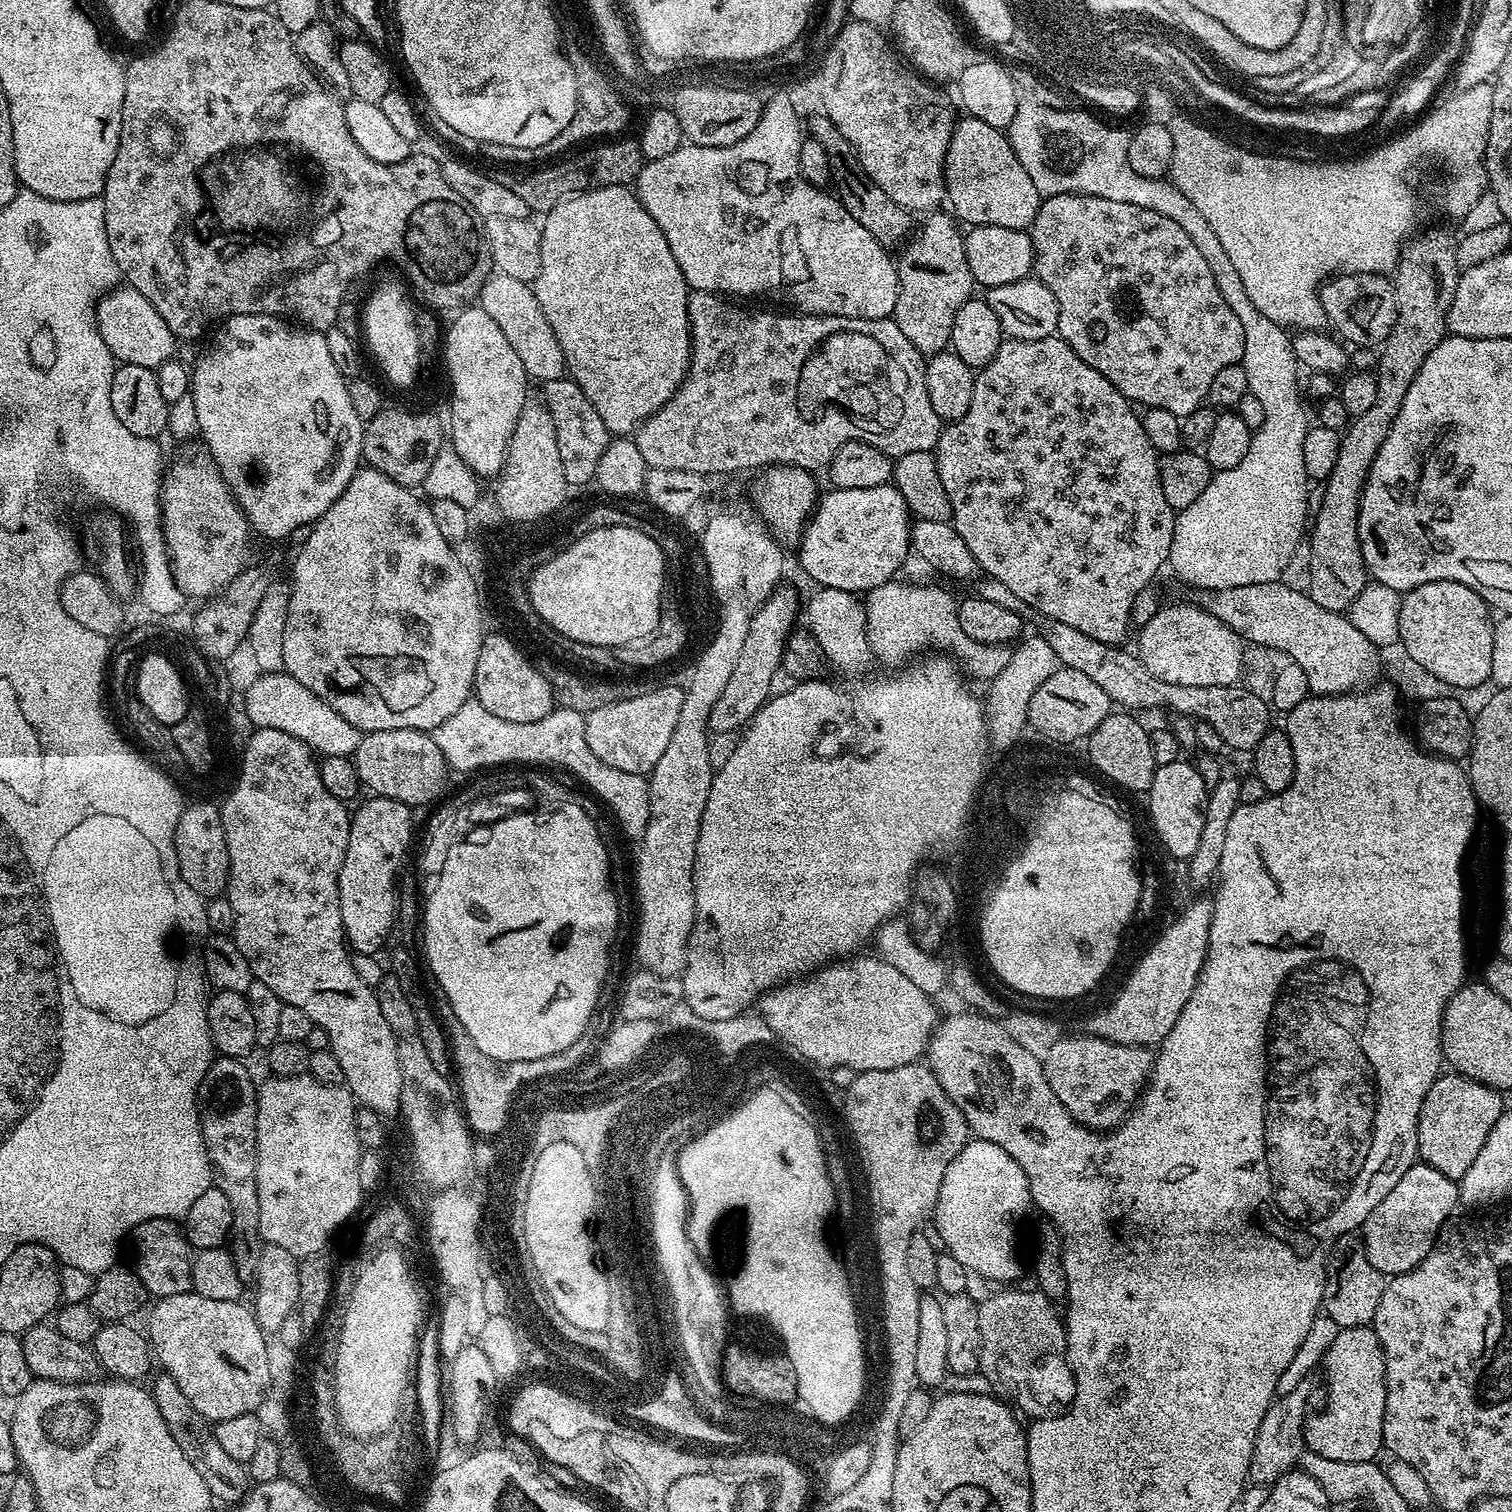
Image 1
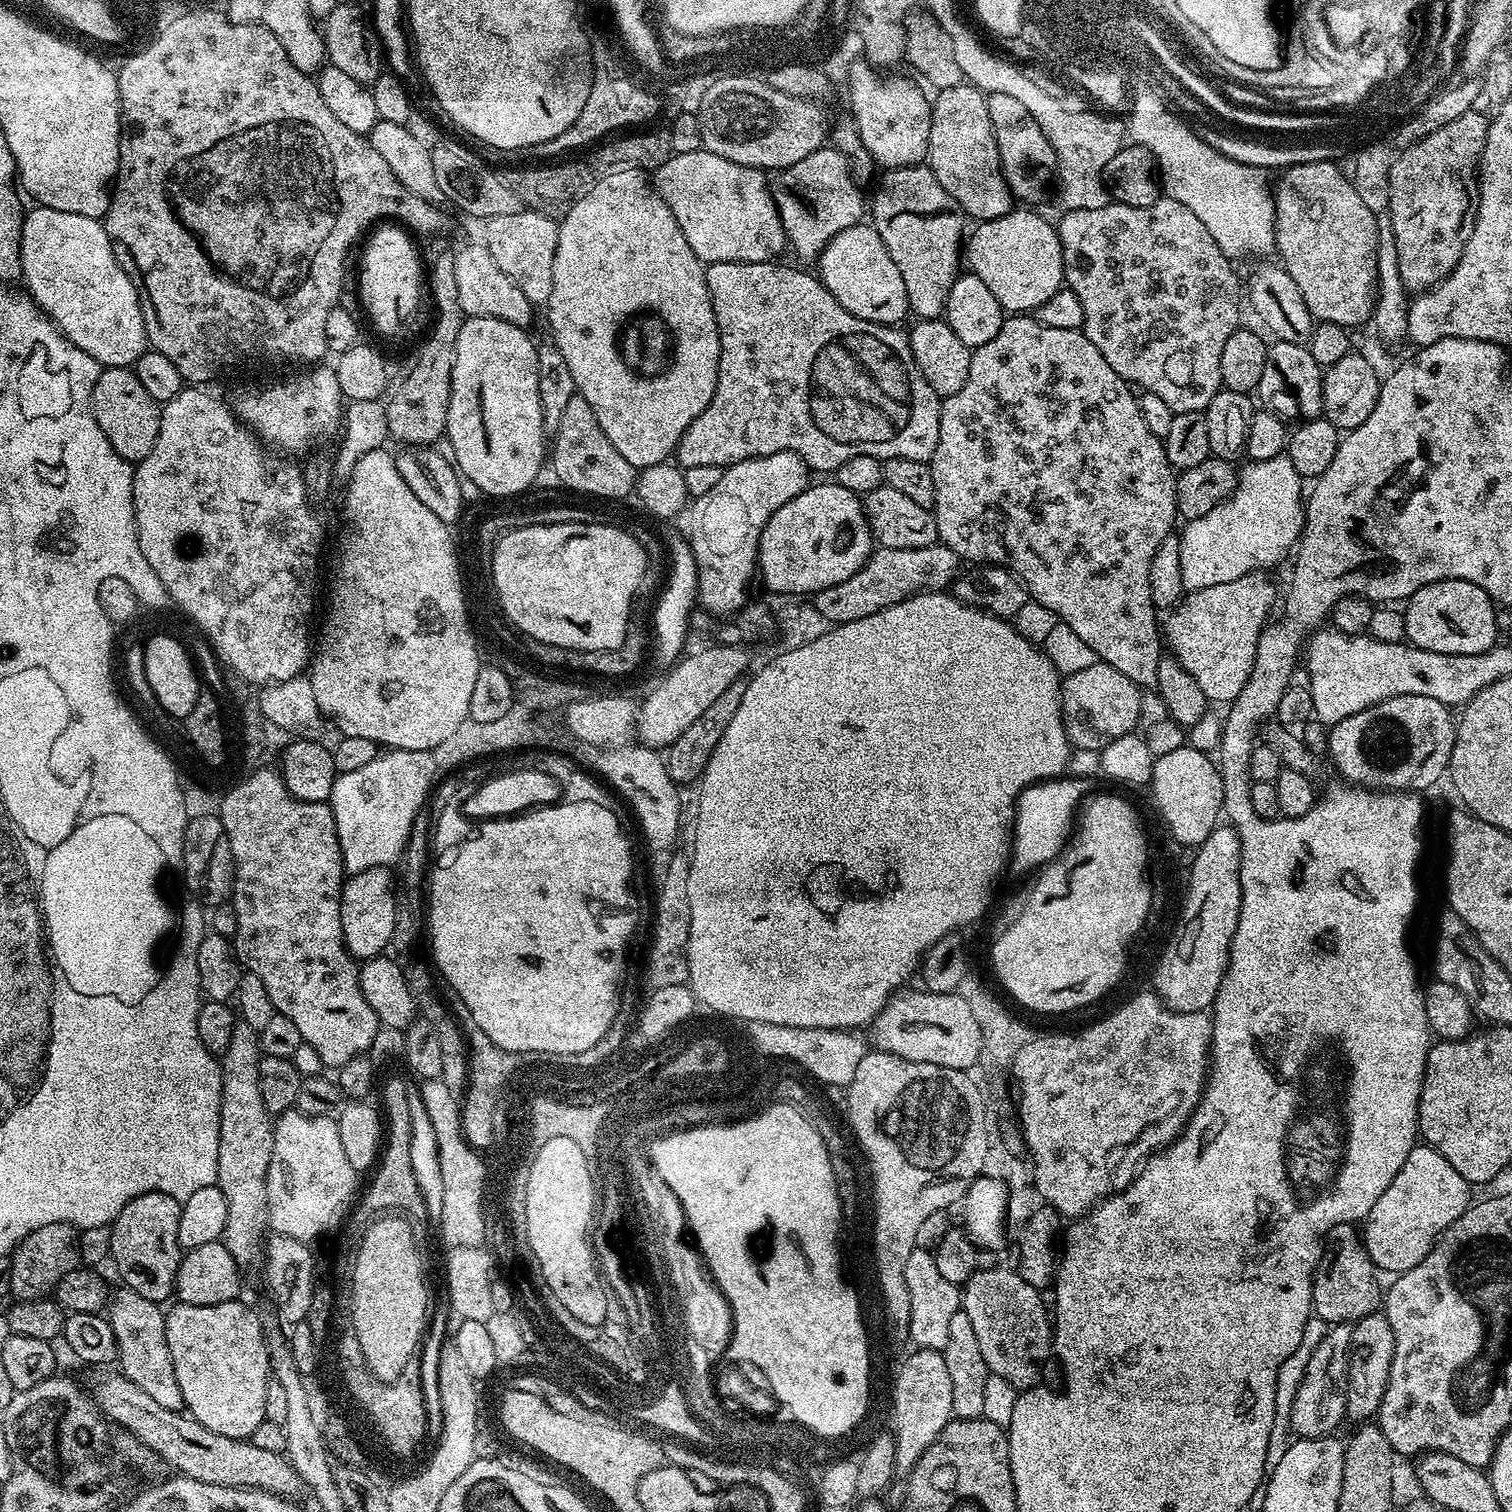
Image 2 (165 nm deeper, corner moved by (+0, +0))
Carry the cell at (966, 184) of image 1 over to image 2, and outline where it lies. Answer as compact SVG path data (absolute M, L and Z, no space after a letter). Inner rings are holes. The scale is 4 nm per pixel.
M963 82L950 89L942 89L935 93L931 101L932 125L928 144L926 163L934 178L942 182L946 194L958 202L958 206L964 211L965 217L973 221L993 220L1002 214L1012 211L1014 197L1008 189L1006 178L1000 169L1000 155L998 154L998 142L994 138L994 130L990 122L990 110L988 109L988 96L975 88L973 84Z

